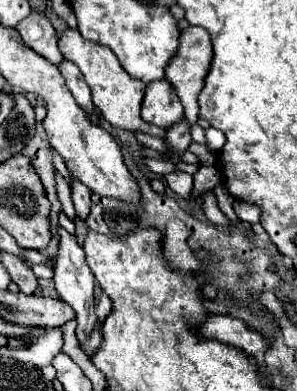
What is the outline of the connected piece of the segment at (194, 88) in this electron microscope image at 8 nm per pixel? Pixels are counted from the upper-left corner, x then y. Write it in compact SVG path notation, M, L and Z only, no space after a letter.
M187 26L187 28L181 30L181 34L179 34L179 48L177 48L173 60L165 68L167 82L173 86L173 90L177 92L177 96L181 100L181 104L185 106L185 118L191 124L191 138L195 142L199 142L199 144L205 144L205 134L203 134L203 128L197 124L197 120L199 120L197 96L199 96L199 92L203 88L203 80L205 80L205 76L209 72L211 56L213 56L213 48L211 48L209 32L199 28L199 26Z

